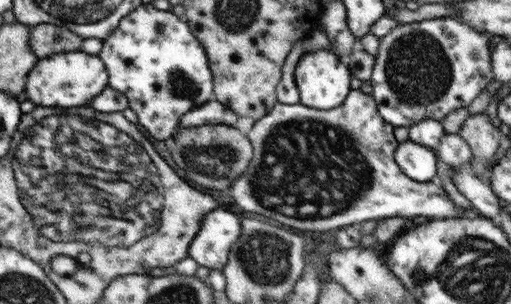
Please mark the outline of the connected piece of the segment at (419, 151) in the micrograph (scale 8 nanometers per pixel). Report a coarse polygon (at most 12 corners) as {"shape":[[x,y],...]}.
{"shape":[[407,139],[395,162],[413,181],[436,175],[439,160],[428,147]]}

